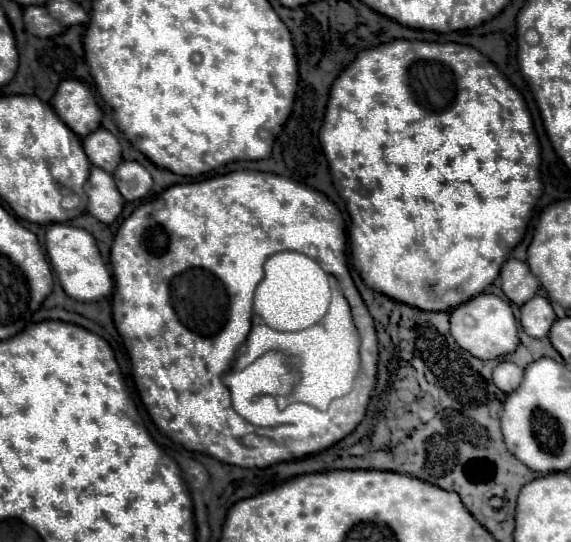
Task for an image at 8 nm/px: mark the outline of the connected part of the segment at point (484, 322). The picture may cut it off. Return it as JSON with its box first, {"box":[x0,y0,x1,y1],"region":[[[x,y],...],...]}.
{"box":[450,294,518,360],"region":[[[480,294],[454,308],[450,312],[450,332],[466,352],[482,360],[512,354],[518,346],[518,326],[512,308],[496,294]]]}

